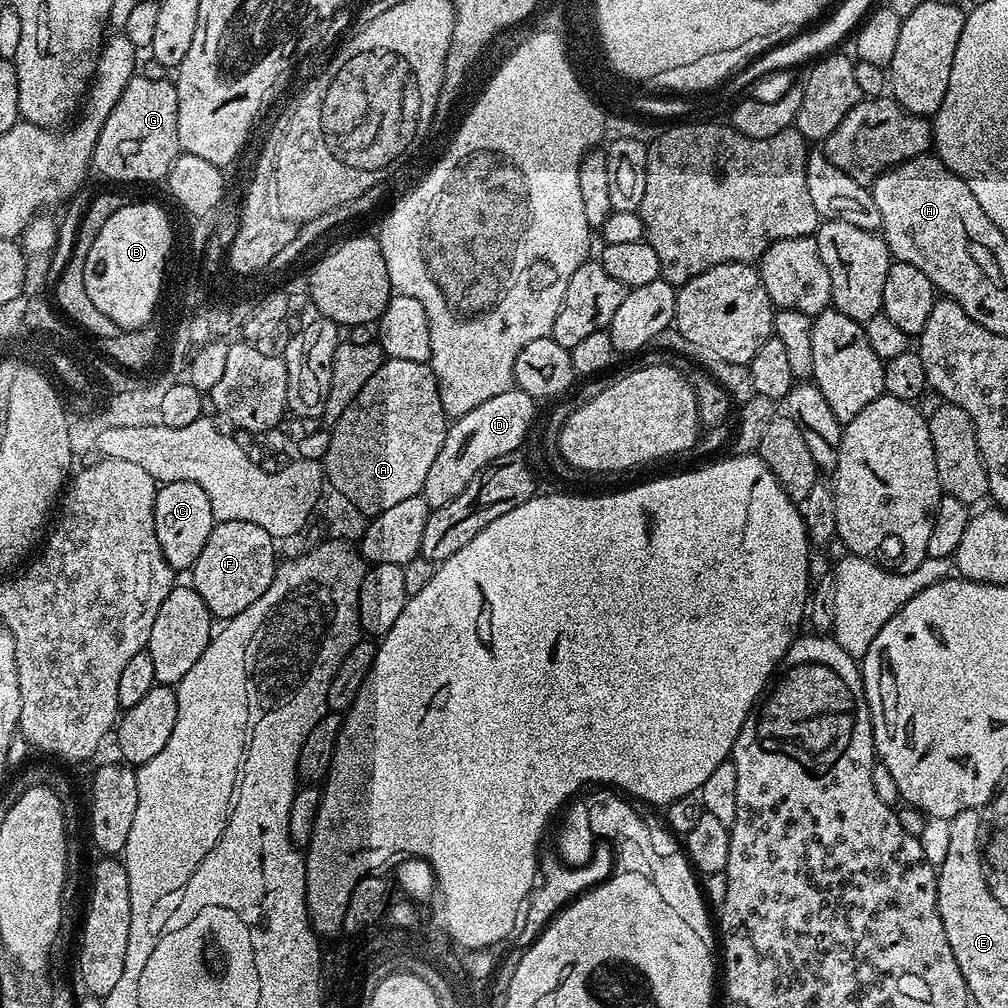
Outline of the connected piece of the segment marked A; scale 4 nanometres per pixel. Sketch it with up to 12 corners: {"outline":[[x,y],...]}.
{"outline":[[385,359],[331,427],[325,479],[365,515],[423,491],[448,417]]}

